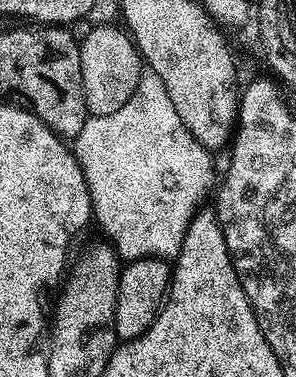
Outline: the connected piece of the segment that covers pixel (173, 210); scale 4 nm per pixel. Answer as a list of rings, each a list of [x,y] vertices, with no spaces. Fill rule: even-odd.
[[[148,71],[142,72],[135,95],[119,107],[112,115],[88,116],[83,123],[83,131],[72,138],[71,148],[77,156],[79,167],[87,179],[87,187],[93,204],[93,221],[105,232],[108,244],[122,262],[139,261],[145,258],[173,259],[183,243],[183,235],[197,212],[201,201],[214,188],[213,157],[183,127],[179,111],[163,87],[163,79]]]

